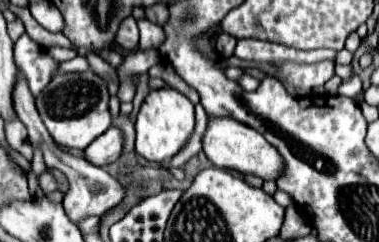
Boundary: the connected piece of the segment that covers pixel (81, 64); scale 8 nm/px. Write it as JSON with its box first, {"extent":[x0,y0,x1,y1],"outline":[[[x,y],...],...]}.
{"extent":[61,55,89,73],"outline":[[[81,55],[71,59],[71,61],[61,63],[61,71],[63,73],[69,73],[69,71],[87,71],[87,69],[89,69],[89,61],[85,57],[81,57]]]}

